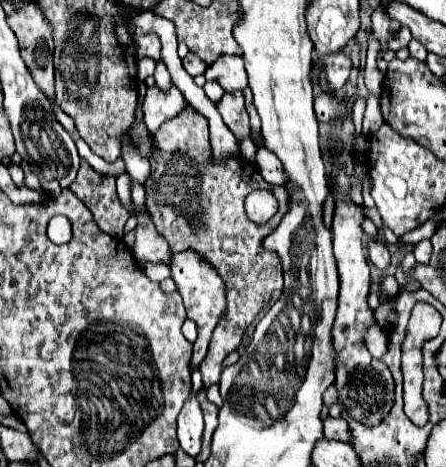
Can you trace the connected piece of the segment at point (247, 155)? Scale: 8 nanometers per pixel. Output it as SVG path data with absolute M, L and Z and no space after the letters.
M247 136L247 138L243 138L243 140L237 140L237 142L239 142L241 156L243 156L245 160L249 160L249 162L255 162L255 152L257 152L257 148L255 148L253 140Z

